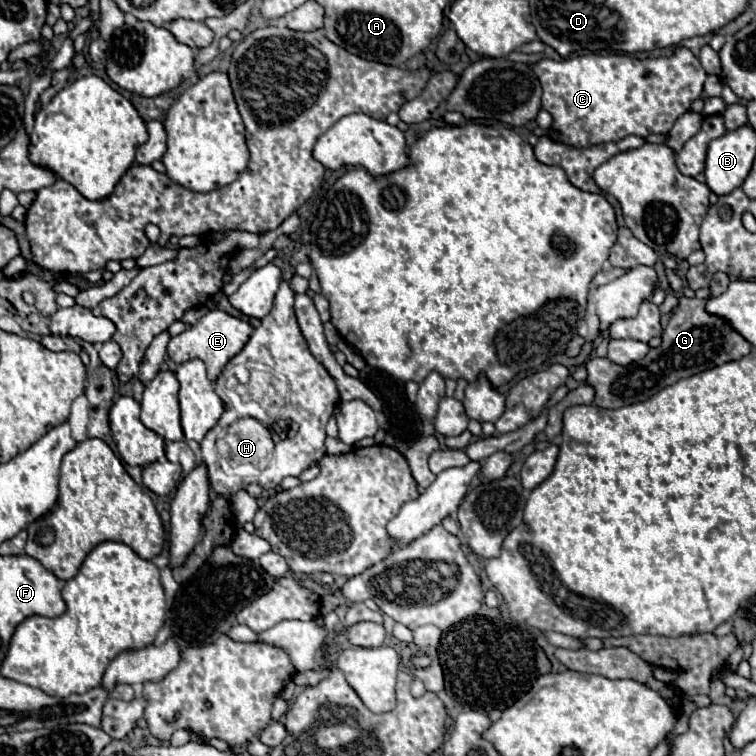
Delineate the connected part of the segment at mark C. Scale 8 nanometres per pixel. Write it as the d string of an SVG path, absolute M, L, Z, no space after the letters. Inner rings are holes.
M679 46L671 56L643 60L631 58L628 54L599 56L596 53L574 53L561 60L543 58L535 64L533 72L543 86L543 108L553 116L553 128L561 132L559 142L575 148L615 142L629 134L641 138L647 138L649 134L667 134L673 128L675 120L683 116L691 108L693 100L701 96L703 82L707 78L705 70L699 64L699 58L683 46Z

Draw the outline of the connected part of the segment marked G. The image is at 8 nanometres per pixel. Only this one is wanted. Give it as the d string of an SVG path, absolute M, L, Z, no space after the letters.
M679 298L679 306L671 314L667 328L663 330L663 344L659 346L659 356L647 366L617 366L607 358L587 360L587 384L595 390L595 404L601 408L621 408L627 404L643 402L681 378L689 378L697 372L743 358L751 350L751 344L747 348L747 340L731 324L727 334L727 320L715 314L707 314L705 304L707 300L699 298Z

